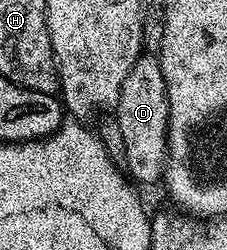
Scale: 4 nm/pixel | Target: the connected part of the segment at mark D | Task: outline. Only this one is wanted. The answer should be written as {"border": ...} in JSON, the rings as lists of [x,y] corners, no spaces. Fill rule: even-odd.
{"border":[[[142,54],[135,62],[135,66],[131,66],[131,74],[123,78],[123,86],[119,90],[115,115],[127,149],[125,168],[128,175],[138,185],[153,184],[156,180],[158,183],[163,176],[167,155],[169,99],[167,82],[163,78],[161,62],[156,55]]]}

